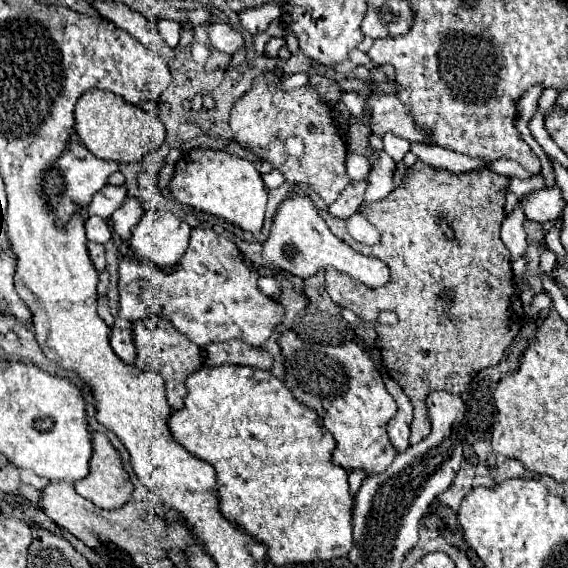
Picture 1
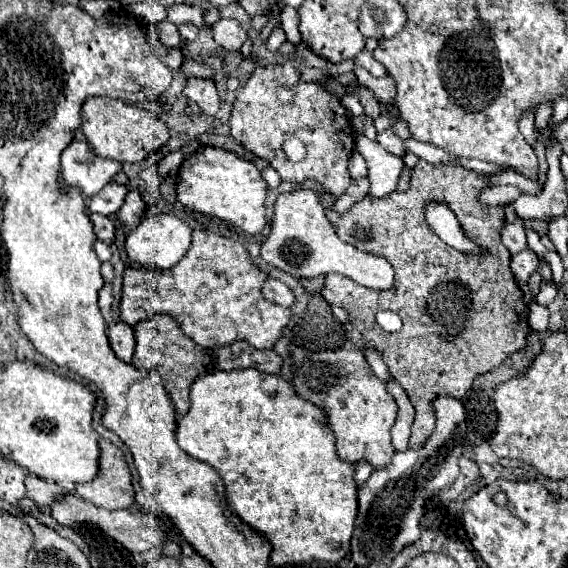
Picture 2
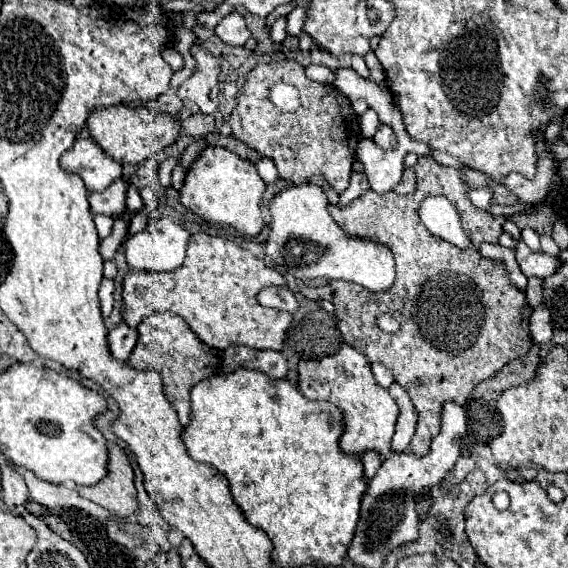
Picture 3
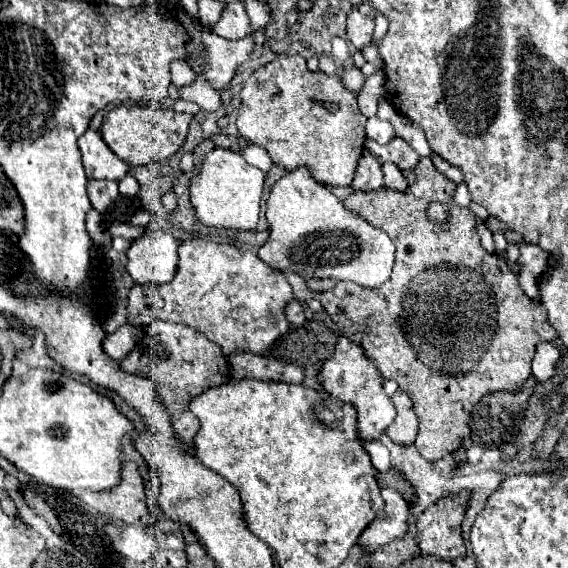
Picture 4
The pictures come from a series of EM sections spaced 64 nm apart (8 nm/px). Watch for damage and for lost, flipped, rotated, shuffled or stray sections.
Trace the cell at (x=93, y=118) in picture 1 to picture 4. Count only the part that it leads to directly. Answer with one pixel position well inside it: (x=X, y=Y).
(x=138, y=135)

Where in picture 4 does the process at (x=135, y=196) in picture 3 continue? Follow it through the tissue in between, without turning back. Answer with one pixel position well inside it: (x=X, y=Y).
(x=129, y=187)

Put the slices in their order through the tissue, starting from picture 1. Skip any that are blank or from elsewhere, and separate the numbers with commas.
1, 2, 3, 4

